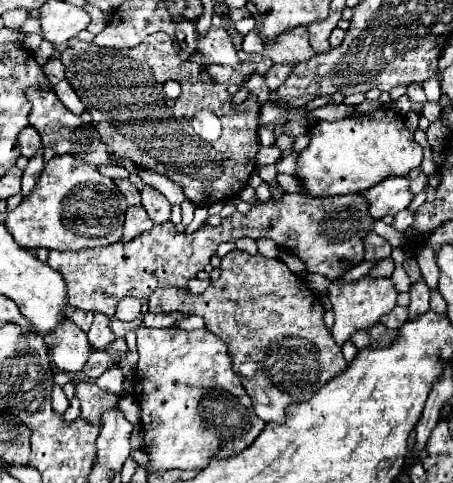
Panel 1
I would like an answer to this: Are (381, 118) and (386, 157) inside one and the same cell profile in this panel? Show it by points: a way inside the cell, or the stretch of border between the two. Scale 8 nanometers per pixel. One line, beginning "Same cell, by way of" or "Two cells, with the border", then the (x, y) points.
Same cell, by way of (382, 138)

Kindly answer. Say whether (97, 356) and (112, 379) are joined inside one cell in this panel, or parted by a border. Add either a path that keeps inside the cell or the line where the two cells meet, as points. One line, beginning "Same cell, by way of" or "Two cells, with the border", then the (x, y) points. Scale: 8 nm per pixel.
Two cells, with the border (95, 382), (95, 380), (98, 379), (98, 377), (101, 377), (111, 367), (111, 364), (114, 361)

